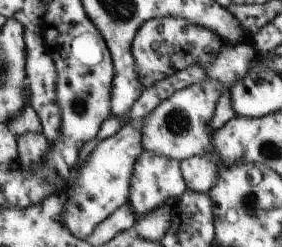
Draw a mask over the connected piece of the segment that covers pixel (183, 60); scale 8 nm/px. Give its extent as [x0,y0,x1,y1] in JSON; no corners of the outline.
[131,17,225,91]

